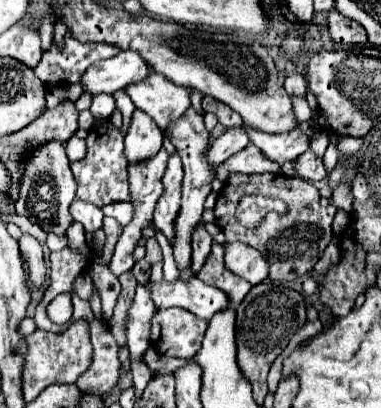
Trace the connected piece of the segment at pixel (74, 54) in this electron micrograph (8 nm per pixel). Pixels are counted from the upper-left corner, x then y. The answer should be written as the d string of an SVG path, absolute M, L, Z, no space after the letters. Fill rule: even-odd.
M67 35L65 37L65 47L57 49L57 45L53 43L51 51L43 53L43 59L39 61L39 65L33 71L35 71L35 75L45 85L69 85L69 83L77 83L81 79L81 73L85 73L85 69L89 65L93 65L99 59L115 57L117 53L119 53L119 49L113 47L113 45L105 45L105 43L79 43L77 39L73 39L71 35Z

